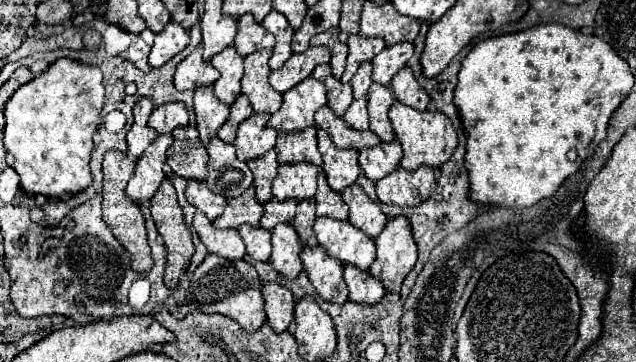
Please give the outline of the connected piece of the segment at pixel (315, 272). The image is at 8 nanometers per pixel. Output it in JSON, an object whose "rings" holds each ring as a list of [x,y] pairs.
{"rings":[[[306,246],[300,252],[302,258],[302,266],[308,272],[310,282],[316,286],[318,294],[328,300],[328,302],[336,302],[342,304],[348,300],[348,288],[344,282],[344,274],[342,274],[342,264],[336,262],[336,258],[332,258],[322,246]]]}

